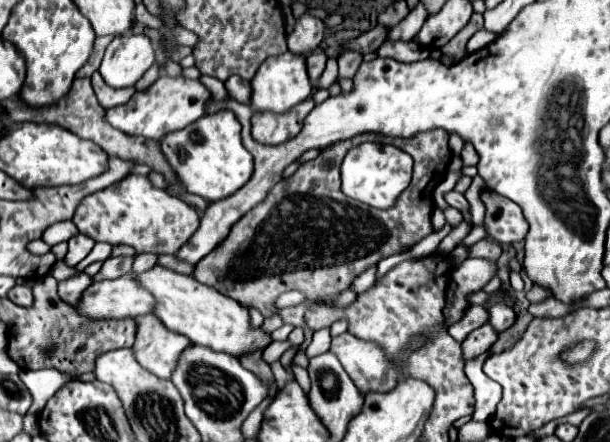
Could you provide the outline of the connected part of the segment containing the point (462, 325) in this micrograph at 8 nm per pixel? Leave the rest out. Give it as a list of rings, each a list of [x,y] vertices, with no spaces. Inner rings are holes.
[[[471,306],[471,308],[465,310],[463,318],[449,328],[449,334],[457,342],[463,342],[465,336],[469,336],[475,328],[479,328],[479,324],[485,324],[487,322],[487,316],[489,316],[489,312],[487,312],[485,306]]]

